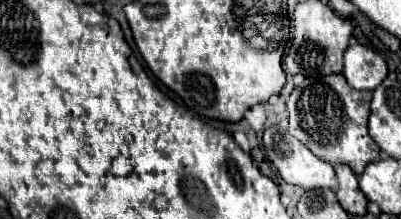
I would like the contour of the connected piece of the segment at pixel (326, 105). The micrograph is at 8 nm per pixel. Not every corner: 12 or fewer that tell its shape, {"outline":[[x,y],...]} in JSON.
{"outline":[[343,75],[293,89],[289,133],[355,175],[381,159],[371,93]]}

